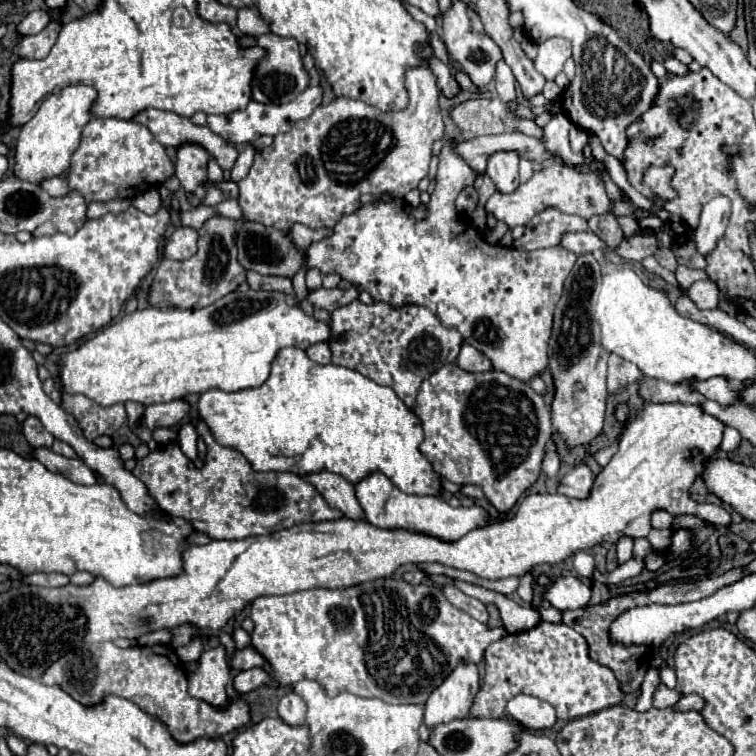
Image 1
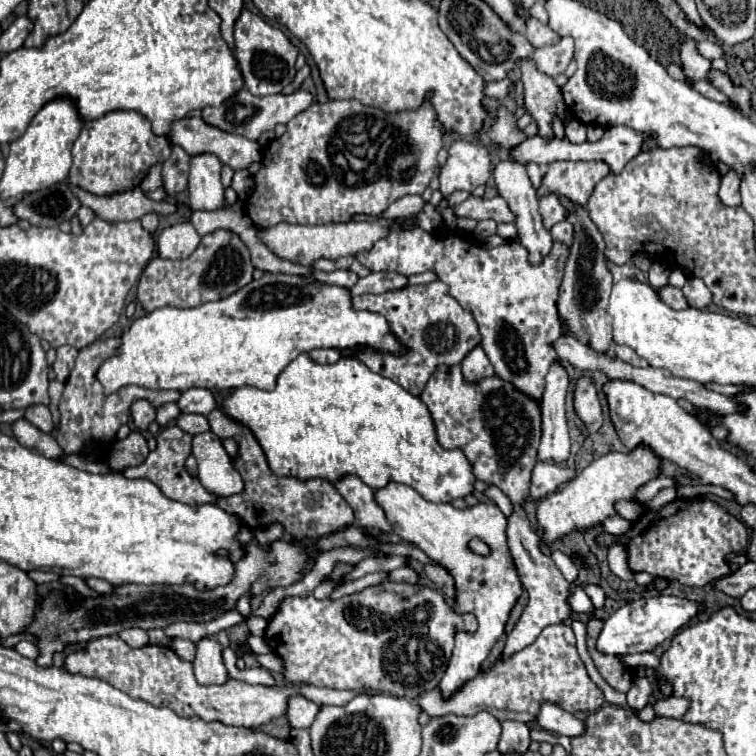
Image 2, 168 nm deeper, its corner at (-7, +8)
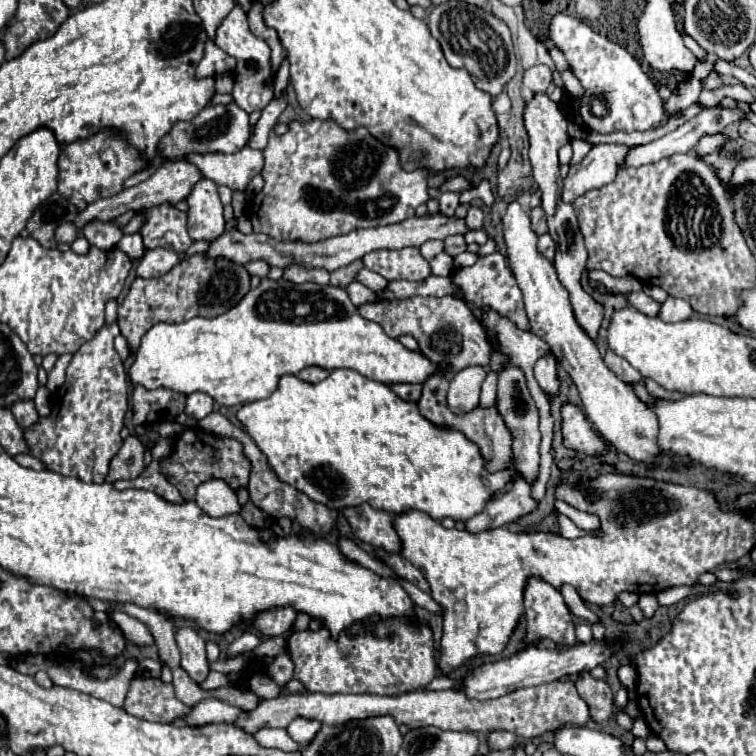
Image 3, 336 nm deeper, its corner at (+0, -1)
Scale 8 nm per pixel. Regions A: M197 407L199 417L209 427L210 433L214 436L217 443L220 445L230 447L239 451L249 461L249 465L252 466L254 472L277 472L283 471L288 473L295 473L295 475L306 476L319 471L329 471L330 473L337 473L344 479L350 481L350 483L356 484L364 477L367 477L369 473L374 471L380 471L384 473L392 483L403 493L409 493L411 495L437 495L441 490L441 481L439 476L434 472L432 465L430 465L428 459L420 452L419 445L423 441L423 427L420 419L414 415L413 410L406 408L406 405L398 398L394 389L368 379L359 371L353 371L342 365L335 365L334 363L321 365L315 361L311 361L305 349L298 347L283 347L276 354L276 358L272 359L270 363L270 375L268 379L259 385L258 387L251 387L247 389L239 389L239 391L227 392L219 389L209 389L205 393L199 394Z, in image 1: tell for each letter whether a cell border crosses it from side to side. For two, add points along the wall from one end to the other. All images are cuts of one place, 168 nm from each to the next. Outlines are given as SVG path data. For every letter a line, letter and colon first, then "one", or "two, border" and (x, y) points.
A: one

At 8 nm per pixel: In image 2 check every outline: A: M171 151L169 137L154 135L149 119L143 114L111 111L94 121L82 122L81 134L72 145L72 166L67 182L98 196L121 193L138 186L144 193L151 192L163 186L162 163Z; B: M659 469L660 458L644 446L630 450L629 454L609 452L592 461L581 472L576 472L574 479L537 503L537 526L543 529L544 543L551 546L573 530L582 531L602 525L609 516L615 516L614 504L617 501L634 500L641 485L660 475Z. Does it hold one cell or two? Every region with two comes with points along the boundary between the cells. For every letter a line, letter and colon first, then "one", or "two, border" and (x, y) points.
A: two, border (161, 163), (156, 162), (144, 175), (139, 185)
B: one

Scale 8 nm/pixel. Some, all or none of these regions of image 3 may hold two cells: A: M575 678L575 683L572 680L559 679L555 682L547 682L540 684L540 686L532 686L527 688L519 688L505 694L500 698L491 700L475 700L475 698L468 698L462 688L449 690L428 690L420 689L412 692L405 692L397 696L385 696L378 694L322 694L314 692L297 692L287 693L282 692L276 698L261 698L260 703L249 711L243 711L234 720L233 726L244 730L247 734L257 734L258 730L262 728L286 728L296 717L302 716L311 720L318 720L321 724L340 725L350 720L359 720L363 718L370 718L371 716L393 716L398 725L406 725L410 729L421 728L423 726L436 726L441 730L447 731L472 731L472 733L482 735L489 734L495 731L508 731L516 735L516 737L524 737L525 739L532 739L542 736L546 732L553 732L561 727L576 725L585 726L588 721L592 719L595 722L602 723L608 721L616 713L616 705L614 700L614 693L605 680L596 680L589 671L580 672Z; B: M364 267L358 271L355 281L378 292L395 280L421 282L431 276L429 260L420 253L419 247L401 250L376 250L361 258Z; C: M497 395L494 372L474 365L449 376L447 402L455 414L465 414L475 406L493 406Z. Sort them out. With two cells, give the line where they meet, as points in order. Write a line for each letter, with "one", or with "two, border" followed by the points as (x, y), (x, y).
A: two, border (575, 683), (577, 693), (587, 704), (591, 718)
B: two, border (364, 267), (379, 273), (387, 282)
C: two, border (488, 370), (481, 383), (478, 398), (479, 404)

